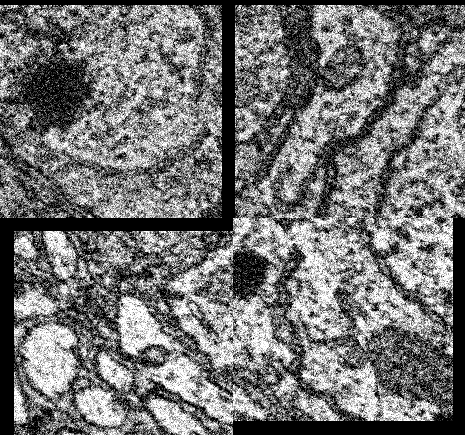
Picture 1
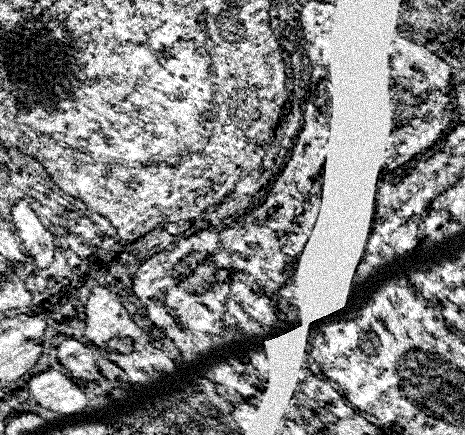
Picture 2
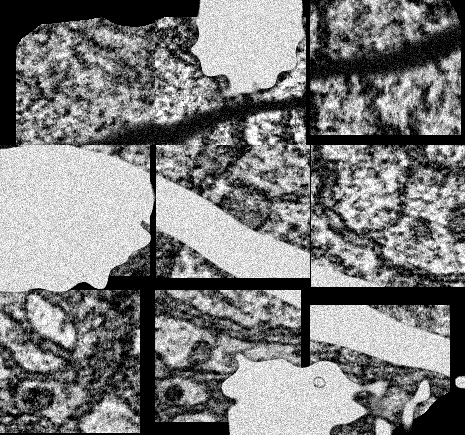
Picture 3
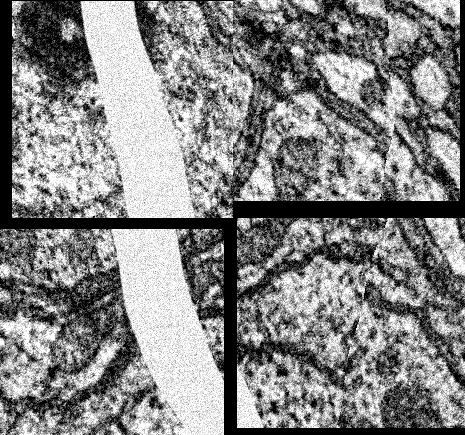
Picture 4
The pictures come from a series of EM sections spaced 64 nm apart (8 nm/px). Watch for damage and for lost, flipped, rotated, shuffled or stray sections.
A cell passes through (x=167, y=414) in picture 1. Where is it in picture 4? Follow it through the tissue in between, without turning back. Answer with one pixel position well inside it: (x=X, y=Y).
(x=446, y=149)

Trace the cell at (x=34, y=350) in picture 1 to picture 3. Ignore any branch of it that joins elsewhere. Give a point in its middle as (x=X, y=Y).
(x=111, y=428)

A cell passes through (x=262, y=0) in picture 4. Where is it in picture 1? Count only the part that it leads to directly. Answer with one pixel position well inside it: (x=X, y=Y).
(x=60, y=252)

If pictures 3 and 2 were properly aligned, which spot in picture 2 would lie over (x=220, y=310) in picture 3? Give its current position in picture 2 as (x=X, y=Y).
(x=169, y=325)

